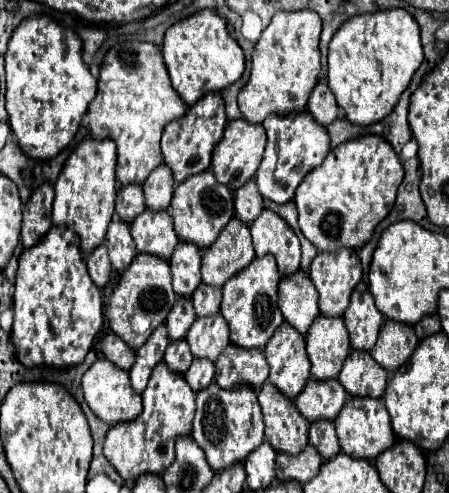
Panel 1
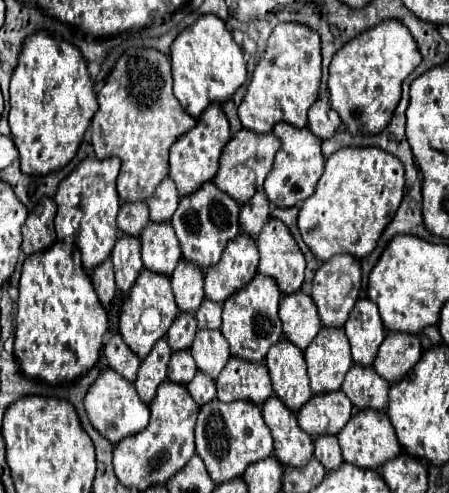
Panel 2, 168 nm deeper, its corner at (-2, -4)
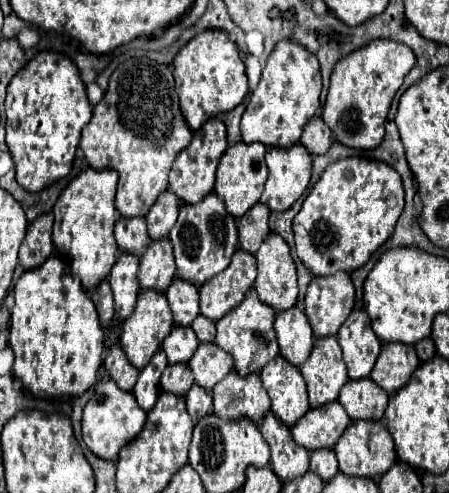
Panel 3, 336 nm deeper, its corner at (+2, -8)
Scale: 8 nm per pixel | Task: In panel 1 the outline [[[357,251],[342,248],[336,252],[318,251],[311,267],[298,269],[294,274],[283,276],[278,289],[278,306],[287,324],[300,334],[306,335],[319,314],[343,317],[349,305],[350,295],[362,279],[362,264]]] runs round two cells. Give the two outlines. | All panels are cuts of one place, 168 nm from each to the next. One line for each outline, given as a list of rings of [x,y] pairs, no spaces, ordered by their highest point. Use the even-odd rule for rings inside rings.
[[[342,248],[336,252],[318,251],[318,255],[312,259],[311,267],[307,269],[307,273],[318,291],[319,314],[343,317],[343,312],[349,305],[350,295],[363,276],[363,267],[360,262],[357,251],[350,248]]]
[[[304,269],[283,276],[278,289],[278,306],[287,324],[306,335],[319,316],[319,295]]]

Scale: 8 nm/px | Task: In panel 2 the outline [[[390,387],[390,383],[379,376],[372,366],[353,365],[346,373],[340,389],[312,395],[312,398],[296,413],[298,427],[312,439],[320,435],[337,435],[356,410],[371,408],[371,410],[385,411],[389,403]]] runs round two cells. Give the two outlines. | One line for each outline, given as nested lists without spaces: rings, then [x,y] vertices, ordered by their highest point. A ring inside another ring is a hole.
[[[353,365],[346,373],[342,390],[355,410],[383,410],[388,407],[390,383],[372,366]]]
[[[342,390],[312,395],[296,413],[298,427],[312,439],[320,435],[337,435],[350,421],[355,408]]]

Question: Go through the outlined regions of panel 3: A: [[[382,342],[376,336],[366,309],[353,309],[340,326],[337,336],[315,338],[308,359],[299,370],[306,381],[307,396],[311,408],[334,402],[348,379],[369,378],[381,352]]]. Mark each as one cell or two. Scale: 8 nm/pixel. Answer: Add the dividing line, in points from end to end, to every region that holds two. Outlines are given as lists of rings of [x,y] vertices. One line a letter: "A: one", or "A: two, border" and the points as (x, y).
A: two, border (337, 336), (336, 339), (339, 343), (346, 373), (349, 378)

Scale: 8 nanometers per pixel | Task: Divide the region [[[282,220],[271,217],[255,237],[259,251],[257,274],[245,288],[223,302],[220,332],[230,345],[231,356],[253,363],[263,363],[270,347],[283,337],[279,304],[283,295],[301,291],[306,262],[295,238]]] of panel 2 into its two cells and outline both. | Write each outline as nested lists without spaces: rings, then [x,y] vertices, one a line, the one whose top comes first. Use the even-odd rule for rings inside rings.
[[[271,217],[263,230],[260,231],[260,235],[255,237],[259,251],[257,272],[273,279],[282,295],[301,291],[301,286],[305,279],[306,262],[304,255],[302,255],[302,251],[298,248],[298,244],[296,244],[297,242],[292,236],[289,228],[284,225],[282,220]]]
[[[257,272],[245,288],[223,302],[220,332],[230,345],[231,356],[253,363],[263,363],[270,347],[283,337],[279,304],[283,295],[278,285],[268,276]]]

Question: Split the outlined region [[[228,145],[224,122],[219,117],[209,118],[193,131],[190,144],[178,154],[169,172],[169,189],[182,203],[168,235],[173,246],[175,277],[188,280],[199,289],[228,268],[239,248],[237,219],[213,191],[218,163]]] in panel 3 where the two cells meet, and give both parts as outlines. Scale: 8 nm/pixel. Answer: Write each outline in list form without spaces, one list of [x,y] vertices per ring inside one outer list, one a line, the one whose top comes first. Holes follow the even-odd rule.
[[[219,117],[209,118],[199,129],[193,131],[190,144],[178,154],[169,172],[169,189],[182,204],[199,202],[213,191],[218,163],[228,145],[226,125]]]
[[[214,191],[209,192],[199,202],[183,203],[179,207],[177,220],[168,238],[173,246],[175,277],[188,280],[199,289],[207,280],[228,268],[232,256],[239,248],[237,219]]]

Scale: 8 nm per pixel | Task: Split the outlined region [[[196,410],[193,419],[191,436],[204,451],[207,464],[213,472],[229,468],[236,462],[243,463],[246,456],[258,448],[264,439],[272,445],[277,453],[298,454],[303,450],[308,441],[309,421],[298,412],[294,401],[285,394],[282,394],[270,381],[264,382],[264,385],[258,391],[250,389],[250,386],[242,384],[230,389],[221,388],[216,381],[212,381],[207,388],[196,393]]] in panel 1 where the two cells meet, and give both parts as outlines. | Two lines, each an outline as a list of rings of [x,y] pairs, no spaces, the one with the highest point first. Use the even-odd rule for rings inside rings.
[[[212,381],[207,388],[196,393],[196,410],[191,436],[204,451],[207,464],[213,472],[229,468],[236,462],[243,463],[246,456],[264,442],[265,424],[257,391],[242,384],[230,389],[221,388]]]
[[[270,381],[257,391],[265,424],[265,440],[277,453],[298,454],[308,441],[309,421],[298,412],[294,401]]]

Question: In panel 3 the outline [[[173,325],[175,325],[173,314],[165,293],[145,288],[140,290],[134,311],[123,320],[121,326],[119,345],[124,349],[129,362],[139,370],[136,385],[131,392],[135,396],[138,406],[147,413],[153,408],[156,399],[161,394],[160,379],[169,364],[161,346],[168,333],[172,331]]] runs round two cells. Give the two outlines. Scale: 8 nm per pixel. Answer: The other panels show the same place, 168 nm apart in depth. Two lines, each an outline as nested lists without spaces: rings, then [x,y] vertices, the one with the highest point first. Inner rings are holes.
[[[149,288],[141,289],[136,299],[134,311],[123,320],[119,345],[124,349],[129,362],[140,371],[145,364],[148,364],[154,353],[160,349],[168,333],[172,331],[173,325],[175,325],[173,314],[165,293]]]
[[[160,347],[150,358],[148,364],[145,364],[144,368],[139,371],[136,385],[131,392],[135,396],[138,406],[147,413],[153,408],[156,399],[161,394],[160,379],[168,364],[165,352]]]

